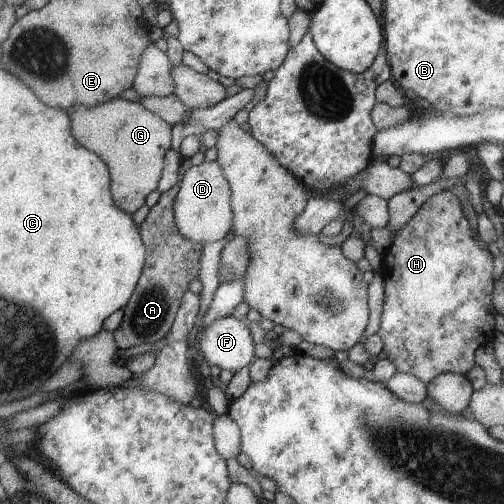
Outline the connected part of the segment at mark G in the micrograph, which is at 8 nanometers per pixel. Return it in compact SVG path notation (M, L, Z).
M115 98L98 106L75 105L70 107L73 130L80 144L98 153L111 168L113 194L116 204L134 214L150 192L157 190L163 175L167 152L171 150L172 127L163 117L144 108L139 102Z

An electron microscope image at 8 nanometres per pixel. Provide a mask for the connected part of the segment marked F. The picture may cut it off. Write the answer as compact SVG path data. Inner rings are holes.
M224 316L202 332L200 352L210 365L235 373L254 361L254 342L239 318Z

